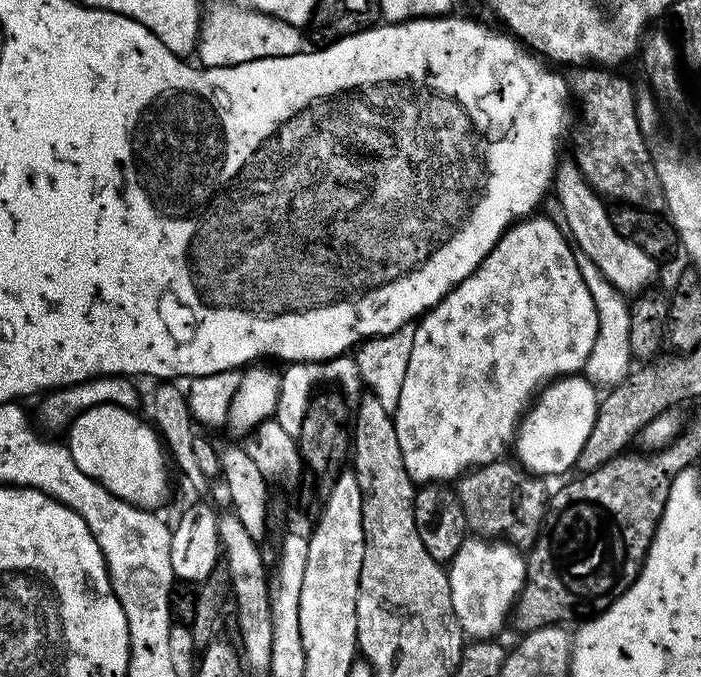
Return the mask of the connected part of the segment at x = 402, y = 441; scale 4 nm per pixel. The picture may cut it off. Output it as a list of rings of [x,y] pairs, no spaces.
[[[536,214],[531,218],[524,218],[513,223],[501,236],[500,241],[492,247],[490,254],[480,263],[480,267],[461,284],[457,284],[452,291],[447,292],[441,300],[437,300],[436,305],[424,313],[415,325],[414,346],[408,357],[394,419],[398,446],[402,446],[402,462],[406,462],[406,470],[412,475],[417,485],[452,482],[463,476],[465,472],[479,468],[481,464],[489,464],[501,459],[505,455],[504,447],[507,444],[509,447],[513,443],[520,422],[540,389],[563,377],[583,373],[586,358],[590,358],[590,350],[594,350],[594,338],[598,334],[598,314],[594,306],[594,298],[580,273],[580,260],[569,237],[562,231],[561,225],[559,223],[556,225],[554,221],[540,215]]]

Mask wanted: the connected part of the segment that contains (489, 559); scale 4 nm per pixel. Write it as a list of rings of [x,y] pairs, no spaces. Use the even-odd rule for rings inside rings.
[[[468,538],[457,554],[453,556],[451,563],[447,565],[446,571],[448,573],[448,581],[450,582],[450,602],[452,603],[452,613],[458,618],[461,628],[464,629],[465,633],[472,638],[492,638],[504,628],[504,623],[509,623],[510,617],[513,615],[516,607],[516,602],[520,598],[520,592],[524,589],[524,581],[528,579],[528,565],[525,557],[522,555],[521,549],[517,548],[516,545],[507,542],[493,542],[488,538]]]

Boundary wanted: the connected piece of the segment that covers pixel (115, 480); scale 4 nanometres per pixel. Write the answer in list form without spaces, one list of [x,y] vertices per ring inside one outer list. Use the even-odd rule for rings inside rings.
[[[99,404],[93,408],[88,408],[85,412],[78,413],[76,419],[68,425],[66,429],[66,435],[68,435],[68,440],[66,439],[66,447],[69,454],[74,458],[74,462],[78,466],[78,470],[82,470],[82,474],[86,474],[91,480],[99,480],[101,486],[110,494],[119,499],[125,500],[126,503],[134,504],[139,508],[156,510],[159,509],[159,504],[168,496],[168,464],[170,468],[170,460],[166,455],[166,449],[161,441],[160,433],[156,431],[155,427],[153,427],[151,423],[145,422],[145,424],[143,424],[136,415],[137,413],[133,411],[133,409],[123,408],[117,404]]]

